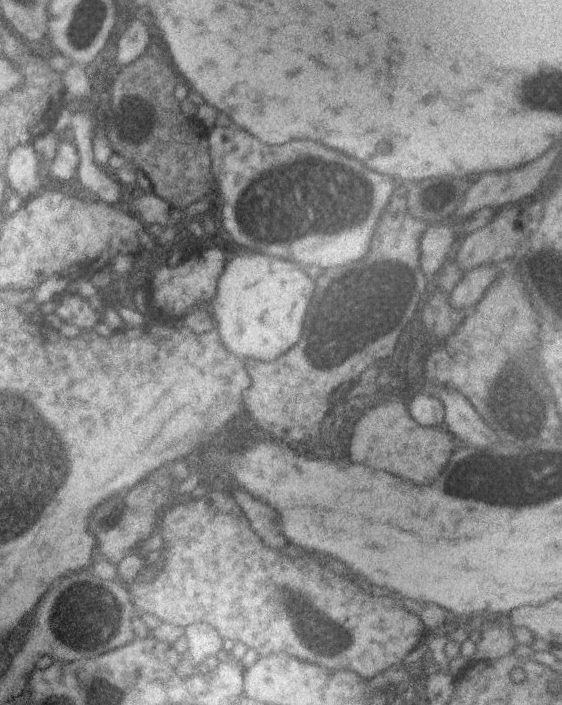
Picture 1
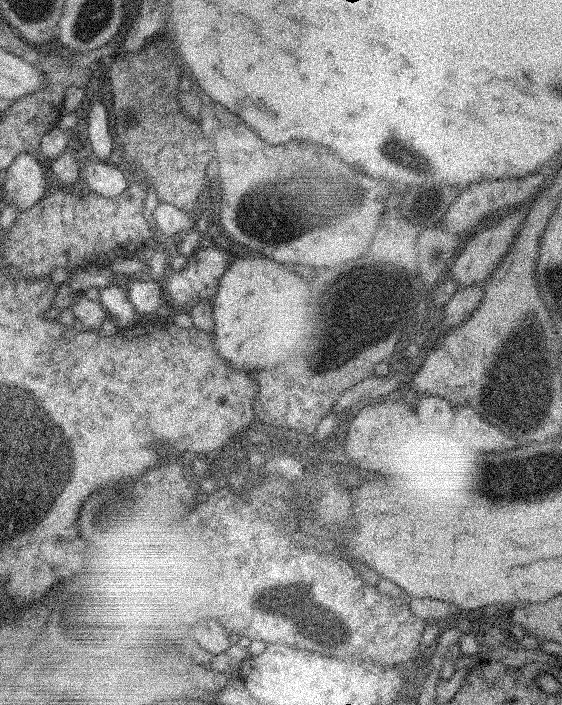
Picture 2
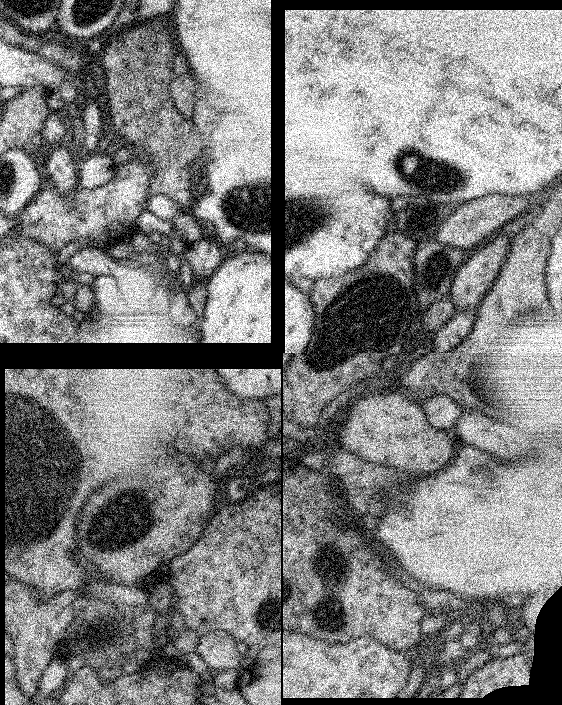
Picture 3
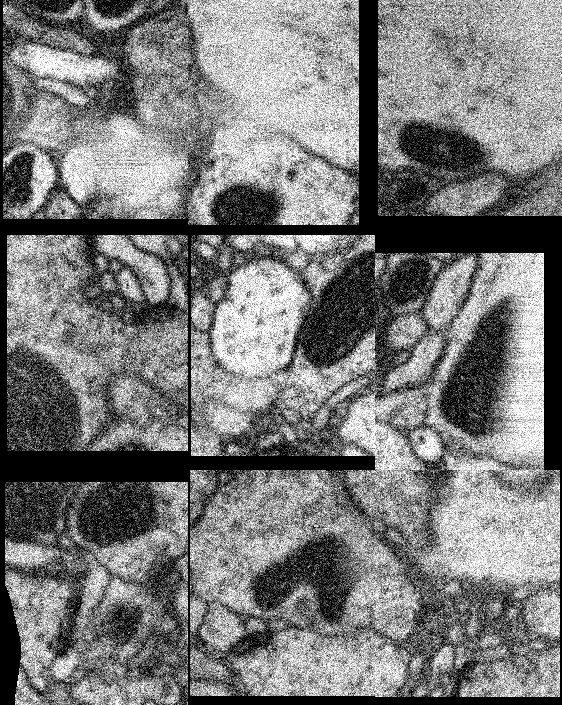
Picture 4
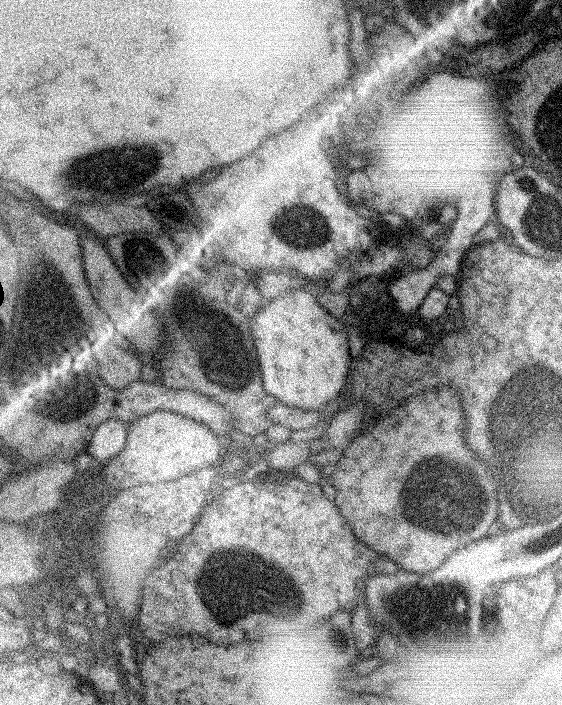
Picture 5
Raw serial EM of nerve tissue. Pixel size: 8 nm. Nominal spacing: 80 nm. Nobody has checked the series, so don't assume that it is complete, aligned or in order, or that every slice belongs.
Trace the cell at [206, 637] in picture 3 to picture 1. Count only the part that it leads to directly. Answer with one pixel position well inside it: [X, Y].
[204, 641]

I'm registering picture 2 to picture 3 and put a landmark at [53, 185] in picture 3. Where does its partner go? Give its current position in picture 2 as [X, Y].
[64, 195]

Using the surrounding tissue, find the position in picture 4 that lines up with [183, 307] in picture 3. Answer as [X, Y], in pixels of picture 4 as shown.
[197, 303]

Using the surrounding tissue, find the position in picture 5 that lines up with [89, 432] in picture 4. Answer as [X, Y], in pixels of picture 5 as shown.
[470, 457]

